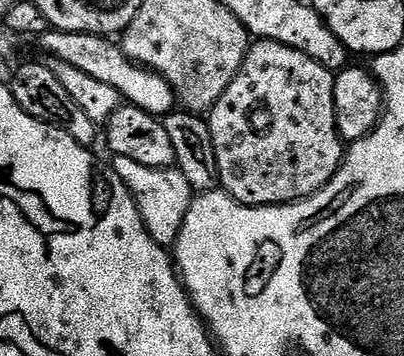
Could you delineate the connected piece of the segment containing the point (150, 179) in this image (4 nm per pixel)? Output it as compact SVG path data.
M115 157L113 168L115 174L125 183L125 187L129 187L129 191L137 203L137 211L141 211L141 219L151 238L164 247L174 246L193 200L189 179L185 179L185 175L181 175L181 171L177 167L154 169L144 167L141 163L124 157Z

